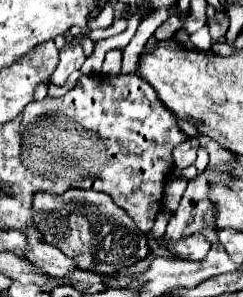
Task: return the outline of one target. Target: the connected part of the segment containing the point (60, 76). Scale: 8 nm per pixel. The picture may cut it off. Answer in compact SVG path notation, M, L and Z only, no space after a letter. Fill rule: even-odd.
M77 45L77 47L63 47L61 53L59 53L59 65L57 65L55 73L51 75L51 83L65 85L65 81L69 79L69 75L73 71L81 69L83 61L85 61L85 55L83 55L81 45Z

